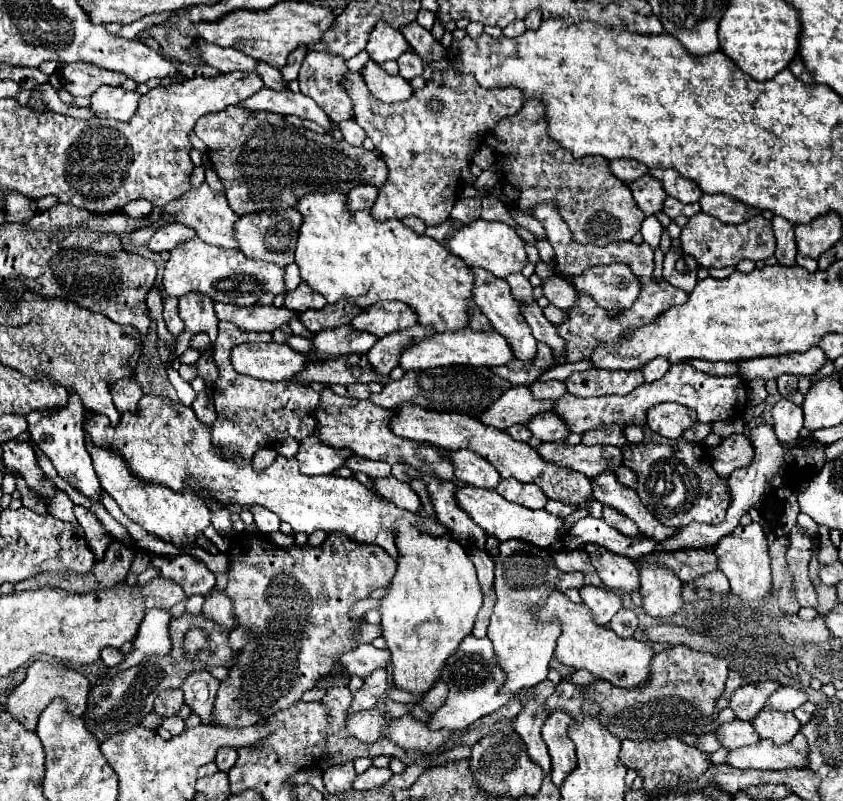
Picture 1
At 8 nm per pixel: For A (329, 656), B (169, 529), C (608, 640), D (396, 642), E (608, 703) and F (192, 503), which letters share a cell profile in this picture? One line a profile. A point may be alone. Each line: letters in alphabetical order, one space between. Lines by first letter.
A
B F
C
D
E

